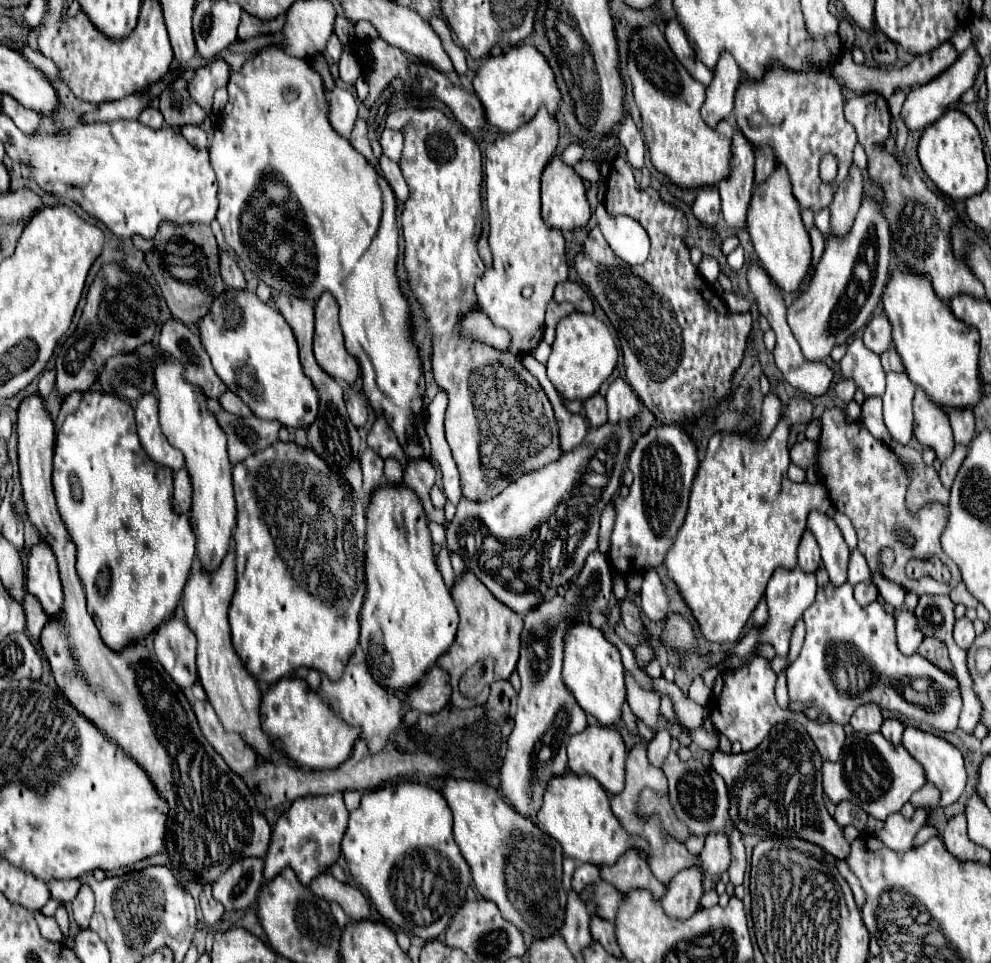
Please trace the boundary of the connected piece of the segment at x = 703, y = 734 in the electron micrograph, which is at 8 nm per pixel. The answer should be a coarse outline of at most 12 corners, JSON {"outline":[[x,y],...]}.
{"outline":[[693,729],[691,739],[701,749],[715,753],[719,737],[705,729]]}

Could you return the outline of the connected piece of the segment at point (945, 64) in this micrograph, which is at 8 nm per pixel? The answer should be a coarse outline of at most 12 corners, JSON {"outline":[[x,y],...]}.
{"outline":[[951,41],[901,69],[867,67],[845,49],[833,79],[855,93],[919,87],[957,61]]}

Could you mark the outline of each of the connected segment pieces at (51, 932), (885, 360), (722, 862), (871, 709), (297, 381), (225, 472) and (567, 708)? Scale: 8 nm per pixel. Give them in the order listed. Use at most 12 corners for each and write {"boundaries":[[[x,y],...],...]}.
{"boundaries":[[[39,911],[35,919],[39,931],[49,941],[63,941],[53,917],[43,917]],[[893,347],[881,353],[883,369],[903,373],[903,361]],[[709,833],[701,851],[705,885],[731,863],[725,833]],[[861,705],[851,715],[851,727],[863,733],[881,729],[881,709]],[[225,289],[201,343],[253,415],[309,427],[317,389],[295,335],[251,291]],[[155,361],[161,429],[191,477],[191,527],[213,573],[235,529],[233,465],[207,397]],[[525,621],[499,793],[537,823],[587,727],[561,685],[561,631]]]}

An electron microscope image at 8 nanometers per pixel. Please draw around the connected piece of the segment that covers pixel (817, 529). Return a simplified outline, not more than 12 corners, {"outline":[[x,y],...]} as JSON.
{"outline":[[811,511],[817,537],[833,585],[847,581],[849,547],[831,517]]}

